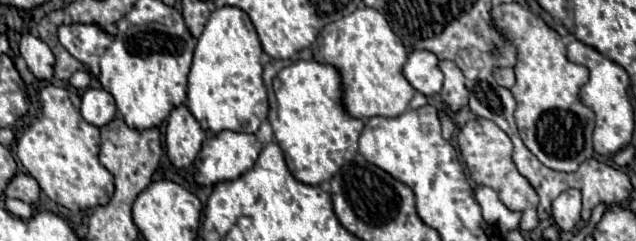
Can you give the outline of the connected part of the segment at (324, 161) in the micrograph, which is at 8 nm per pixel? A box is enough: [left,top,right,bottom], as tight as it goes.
[264,59,364,185]

